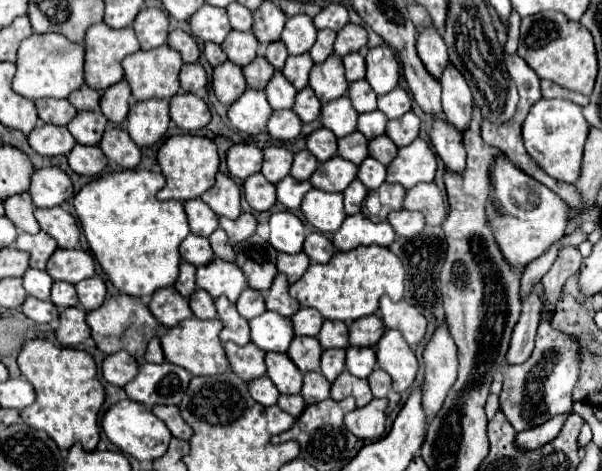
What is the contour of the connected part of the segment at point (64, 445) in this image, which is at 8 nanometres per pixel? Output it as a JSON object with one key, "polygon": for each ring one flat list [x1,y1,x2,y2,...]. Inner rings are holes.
{"polygon":[[28,340,18,354,22,374,36,390,36,402,20,412,20,418,38,430,46,430,60,450,68,450,80,442,84,450,94,450,98,444,98,412,106,400,102,382,96,376,94,358,76,348,56,346,48,340]]}

